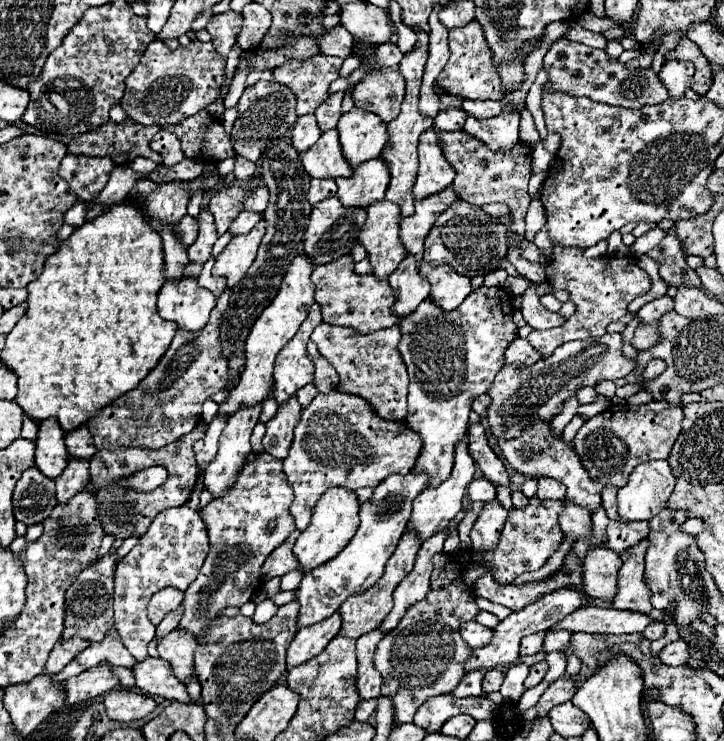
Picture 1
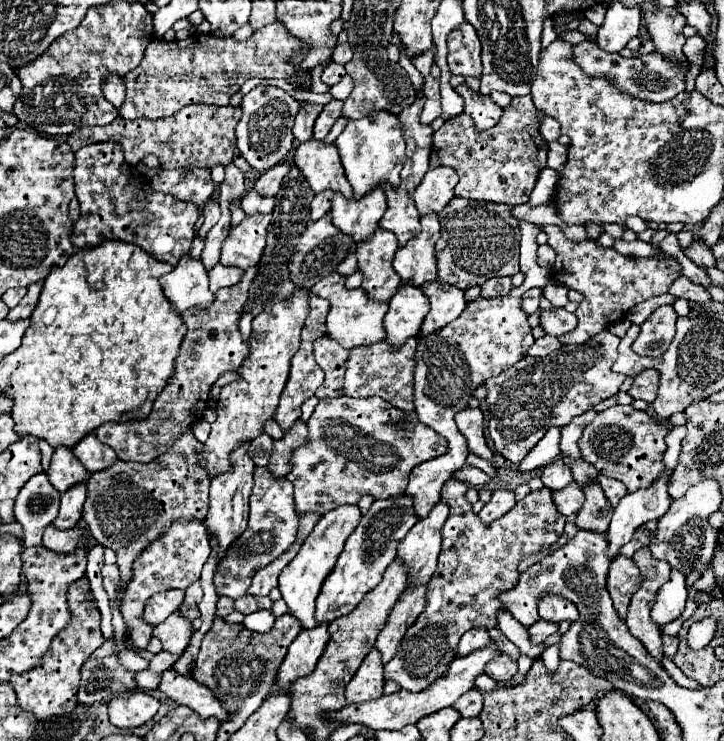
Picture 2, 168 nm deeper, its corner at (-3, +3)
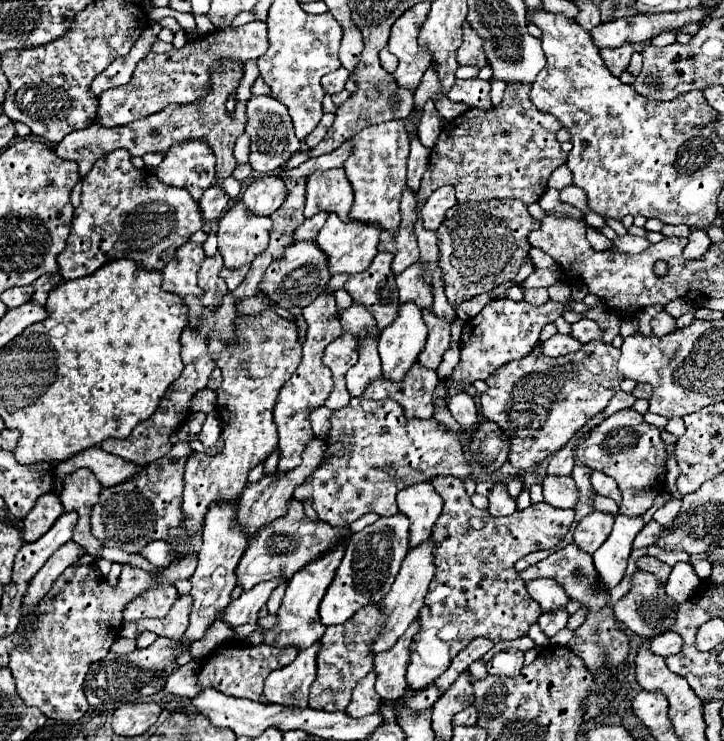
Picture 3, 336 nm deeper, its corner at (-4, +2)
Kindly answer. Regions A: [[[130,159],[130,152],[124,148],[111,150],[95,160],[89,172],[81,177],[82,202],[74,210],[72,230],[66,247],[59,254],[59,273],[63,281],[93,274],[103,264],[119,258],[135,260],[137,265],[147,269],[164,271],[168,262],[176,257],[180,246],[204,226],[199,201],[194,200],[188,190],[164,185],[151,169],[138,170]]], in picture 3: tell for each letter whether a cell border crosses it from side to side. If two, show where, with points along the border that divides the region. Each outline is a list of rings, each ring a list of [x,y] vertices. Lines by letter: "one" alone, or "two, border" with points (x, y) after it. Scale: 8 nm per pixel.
A: one

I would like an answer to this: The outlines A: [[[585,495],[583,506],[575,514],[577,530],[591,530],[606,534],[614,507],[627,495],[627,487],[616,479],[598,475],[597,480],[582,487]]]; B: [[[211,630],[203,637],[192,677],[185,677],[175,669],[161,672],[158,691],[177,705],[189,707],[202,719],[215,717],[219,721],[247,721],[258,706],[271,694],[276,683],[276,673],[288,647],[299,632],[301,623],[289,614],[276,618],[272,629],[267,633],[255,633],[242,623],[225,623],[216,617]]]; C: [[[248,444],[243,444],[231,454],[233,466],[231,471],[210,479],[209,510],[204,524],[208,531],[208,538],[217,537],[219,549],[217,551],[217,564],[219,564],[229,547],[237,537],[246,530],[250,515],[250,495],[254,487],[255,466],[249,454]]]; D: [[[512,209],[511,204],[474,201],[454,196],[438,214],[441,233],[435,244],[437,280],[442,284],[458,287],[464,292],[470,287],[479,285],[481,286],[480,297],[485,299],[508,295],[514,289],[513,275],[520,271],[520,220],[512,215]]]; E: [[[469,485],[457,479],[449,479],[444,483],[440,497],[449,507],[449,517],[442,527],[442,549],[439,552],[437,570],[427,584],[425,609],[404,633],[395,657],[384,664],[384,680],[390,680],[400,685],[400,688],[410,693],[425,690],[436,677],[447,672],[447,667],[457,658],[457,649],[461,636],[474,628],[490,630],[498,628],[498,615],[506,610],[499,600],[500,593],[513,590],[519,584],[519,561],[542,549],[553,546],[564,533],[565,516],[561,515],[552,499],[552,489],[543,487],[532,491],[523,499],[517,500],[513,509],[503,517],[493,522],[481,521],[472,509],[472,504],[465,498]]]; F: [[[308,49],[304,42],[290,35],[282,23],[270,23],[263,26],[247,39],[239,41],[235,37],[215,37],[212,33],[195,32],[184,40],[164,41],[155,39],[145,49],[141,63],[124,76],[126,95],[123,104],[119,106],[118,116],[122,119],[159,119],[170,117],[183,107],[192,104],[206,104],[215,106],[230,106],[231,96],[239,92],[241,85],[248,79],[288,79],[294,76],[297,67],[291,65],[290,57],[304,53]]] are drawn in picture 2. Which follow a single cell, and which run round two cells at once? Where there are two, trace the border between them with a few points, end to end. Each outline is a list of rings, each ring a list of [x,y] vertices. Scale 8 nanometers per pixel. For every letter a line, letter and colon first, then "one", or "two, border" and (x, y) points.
A: two, border (596, 482), (603, 495), (613, 508)
B: two, border (192, 676), (213, 693), (218, 701), (229, 711), (230, 716)
C: one
D: two, border (511, 278), (507, 275), (498, 276), (479, 285)
E: one
F: one

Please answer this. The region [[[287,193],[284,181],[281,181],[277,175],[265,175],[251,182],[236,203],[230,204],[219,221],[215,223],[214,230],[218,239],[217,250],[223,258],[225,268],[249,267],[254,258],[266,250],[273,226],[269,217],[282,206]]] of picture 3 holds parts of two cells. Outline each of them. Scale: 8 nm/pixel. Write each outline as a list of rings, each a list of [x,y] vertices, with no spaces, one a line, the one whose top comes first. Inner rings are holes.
[[[265,175],[251,182],[239,199],[255,216],[270,217],[282,206],[287,193],[284,181],[277,175]]]
[[[240,199],[232,202],[225,213],[215,223],[214,233],[217,236],[217,250],[221,254],[225,268],[237,269],[243,266],[249,267],[254,258],[268,247],[270,232],[273,226],[271,218],[267,216],[255,216],[244,206]]]

